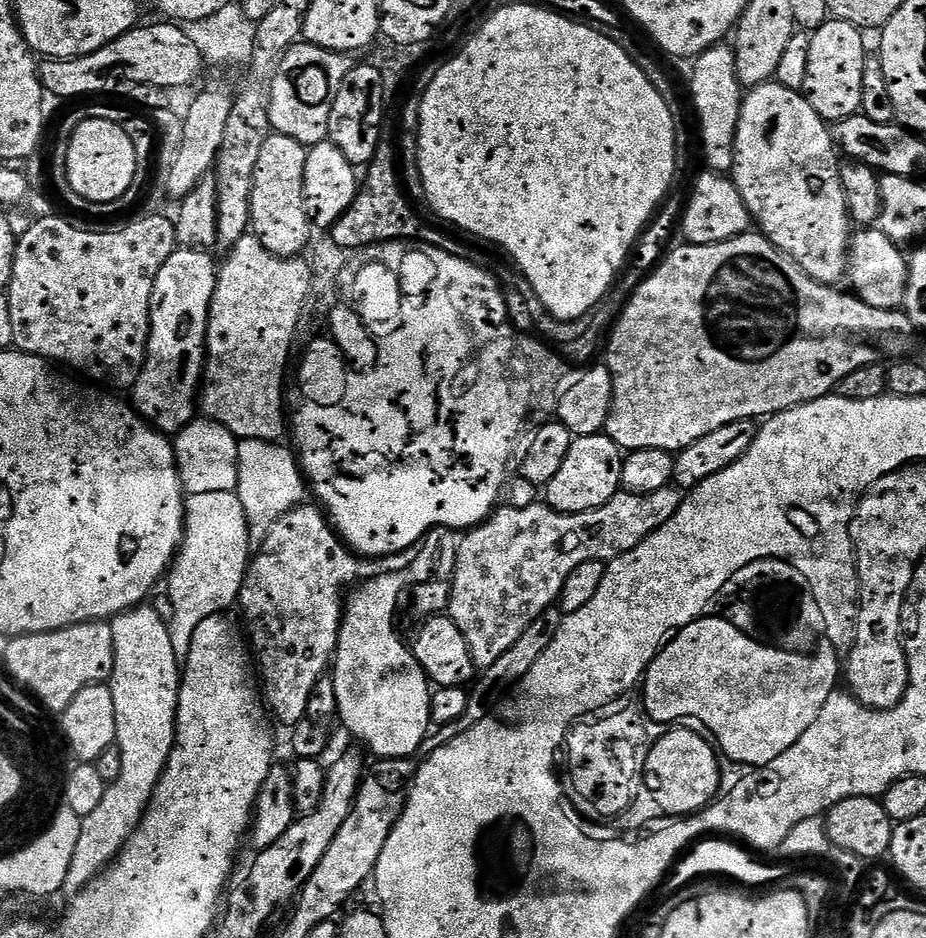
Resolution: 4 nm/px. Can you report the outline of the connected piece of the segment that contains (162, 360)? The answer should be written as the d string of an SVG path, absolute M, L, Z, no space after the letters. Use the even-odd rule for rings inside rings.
M177 247L162 262L158 278L154 278L154 294L150 298L150 334L148 357L144 369L130 389L131 403L154 428L165 434L177 434L198 412L198 393L206 363L208 342L208 308L212 305L218 260L202 248Z

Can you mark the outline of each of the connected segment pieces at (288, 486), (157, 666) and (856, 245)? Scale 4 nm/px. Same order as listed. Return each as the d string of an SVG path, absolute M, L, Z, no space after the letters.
M260 439L239 441L239 482L236 493L246 514L251 543L264 542L270 529L283 514L299 507L308 494L305 477L297 455L283 444Z
M149 606L129 608L127 612L112 617L112 633L114 634L114 670L110 687L114 694L114 718L116 719L116 742L122 754L122 774L108 785L106 794L102 794L102 802L90 814L83 816L78 846L75 847L74 858L71 859L69 873L66 874L63 891L75 894L91 880L103 873L119 856L124 843L132 837L133 830L144 819L148 811L148 803L152 801L154 790L164 776L164 767L176 745L176 711L178 710L178 694L182 665L175 660L173 643L170 642L168 620L160 617Z
M879 226L865 227L853 235L848 250L846 280L852 283L851 291L859 300L866 302L866 306L894 312L903 305L908 285L909 257L900 252L903 252L901 245L890 242Z

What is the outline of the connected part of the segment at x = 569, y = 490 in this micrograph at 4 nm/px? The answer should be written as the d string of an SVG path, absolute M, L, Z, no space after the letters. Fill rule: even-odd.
M606 434L575 437L566 462L562 462L558 474L546 485L548 507L555 512L589 512L606 506L621 491L624 458L625 453Z

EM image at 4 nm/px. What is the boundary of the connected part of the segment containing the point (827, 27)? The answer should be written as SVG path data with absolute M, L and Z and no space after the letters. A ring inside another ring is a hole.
M829 18L828 21L811 33L810 63L806 66L806 82L803 86L804 96L814 106L814 110L826 122L839 122L857 115L862 106L862 70L866 59L864 52L865 33L850 22Z

